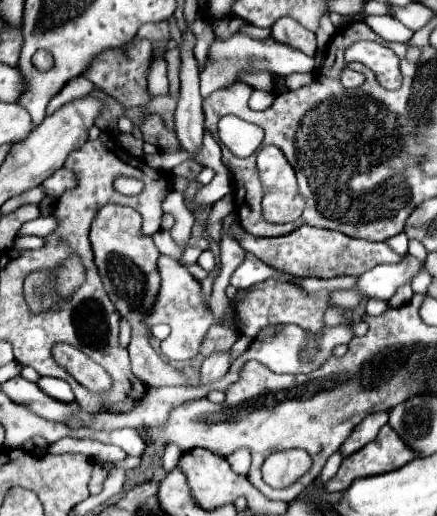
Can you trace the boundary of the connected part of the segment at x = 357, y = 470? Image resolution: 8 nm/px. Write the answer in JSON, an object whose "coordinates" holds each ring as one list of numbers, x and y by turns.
{"coordinates":[[385,425,379,431,377,439,343,459,337,475,329,479,323,489,329,493,343,491,353,483,353,479,395,471,411,459,413,451,399,439,399,435,389,425]]}

